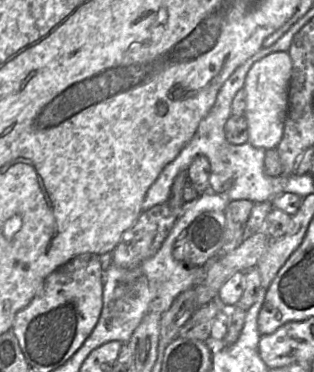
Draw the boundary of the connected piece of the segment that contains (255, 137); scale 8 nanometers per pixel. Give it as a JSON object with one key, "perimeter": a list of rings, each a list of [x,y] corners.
{"perimeter":[[[275,52],[263,57],[247,73],[245,117],[248,124],[248,142],[264,150],[277,148],[285,125],[288,107],[288,87],[292,75],[292,60],[288,52]]]}

